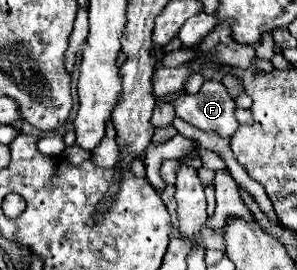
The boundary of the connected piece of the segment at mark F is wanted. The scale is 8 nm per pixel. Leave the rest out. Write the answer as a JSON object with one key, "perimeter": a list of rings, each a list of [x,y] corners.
{"perimeter":[[[205,81],[195,95],[183,95],[173,101],[175,113],[201,131],[213,131],[215,135],[229,139],[239,123],[235,117],[235,101],[227,95],[223,83]]]}

